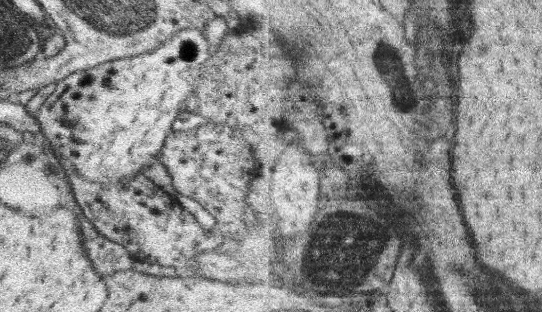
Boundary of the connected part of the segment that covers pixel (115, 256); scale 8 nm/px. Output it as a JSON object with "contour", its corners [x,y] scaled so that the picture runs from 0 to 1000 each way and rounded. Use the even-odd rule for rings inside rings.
{"contour":[[[151,692],[148,712],[155,750],[155,792],[179,878],[210,881],[244,865],[251,833],[229,798],[229,788],[192,766],[166,718],[162,699]]]}

